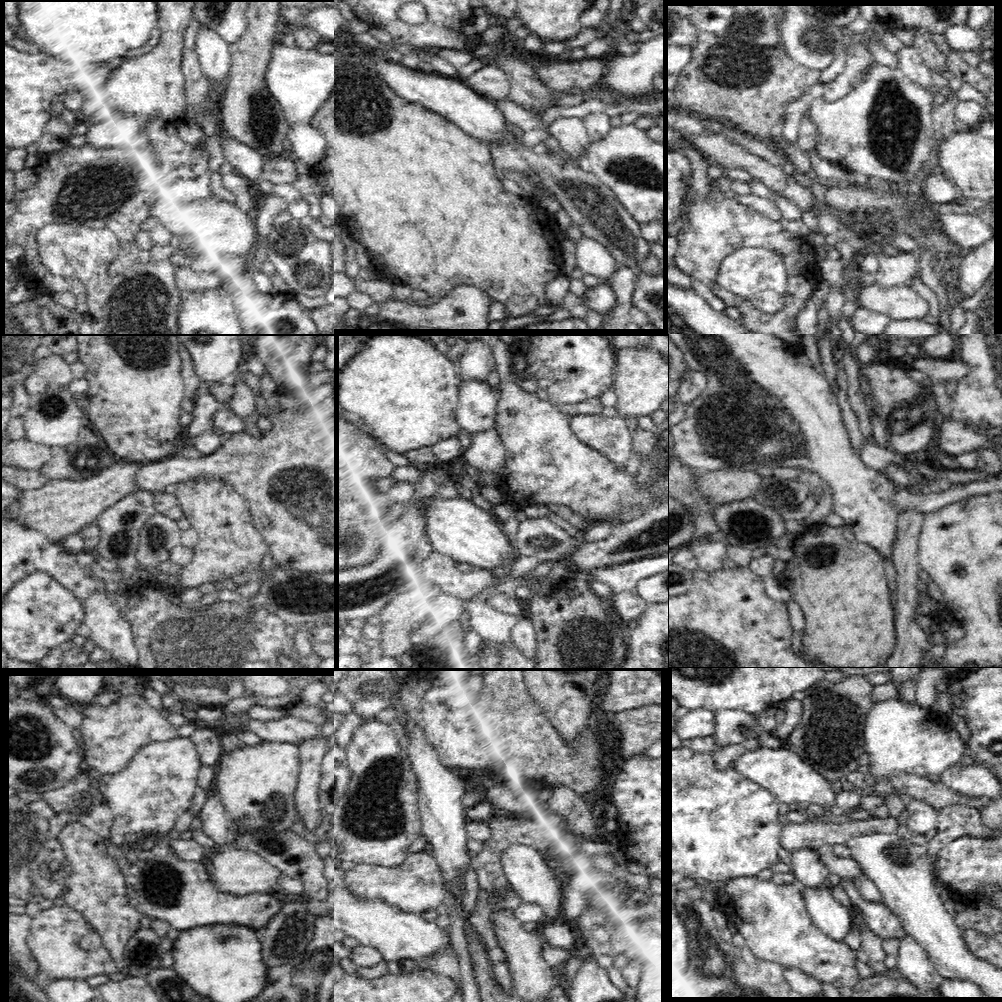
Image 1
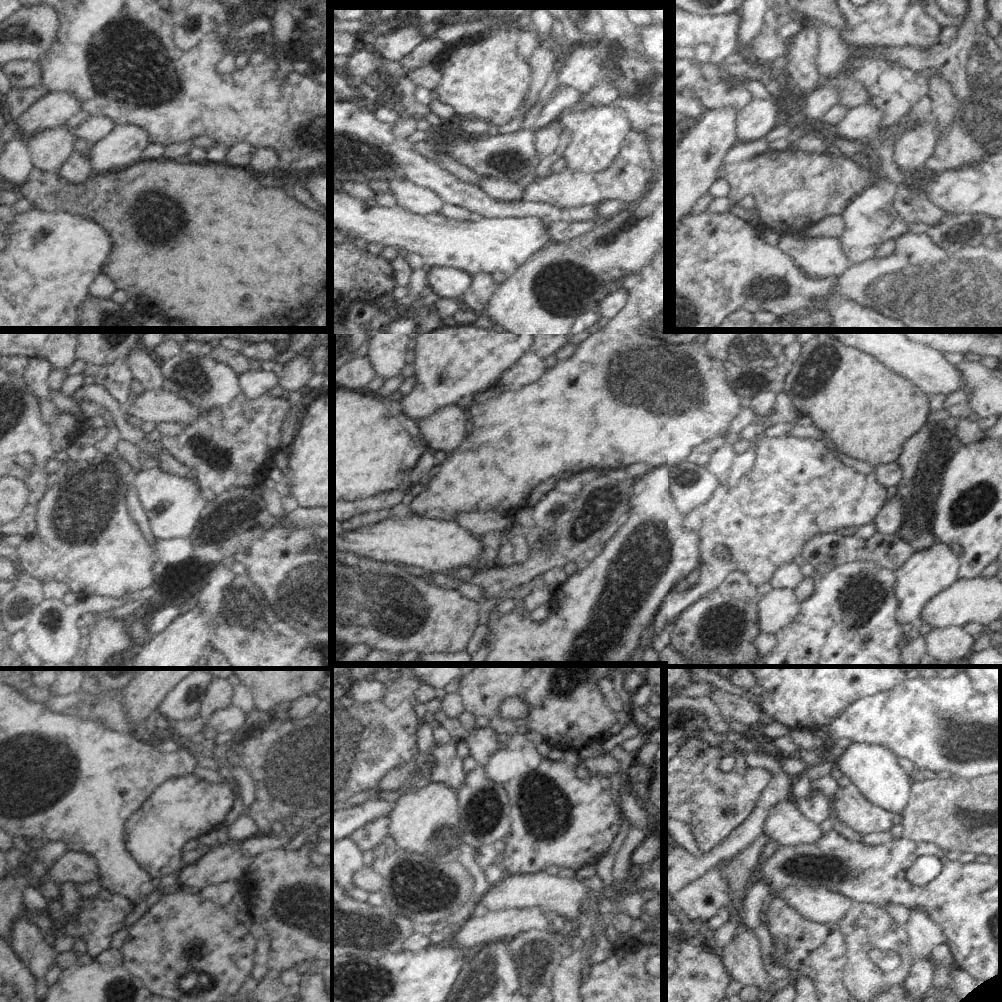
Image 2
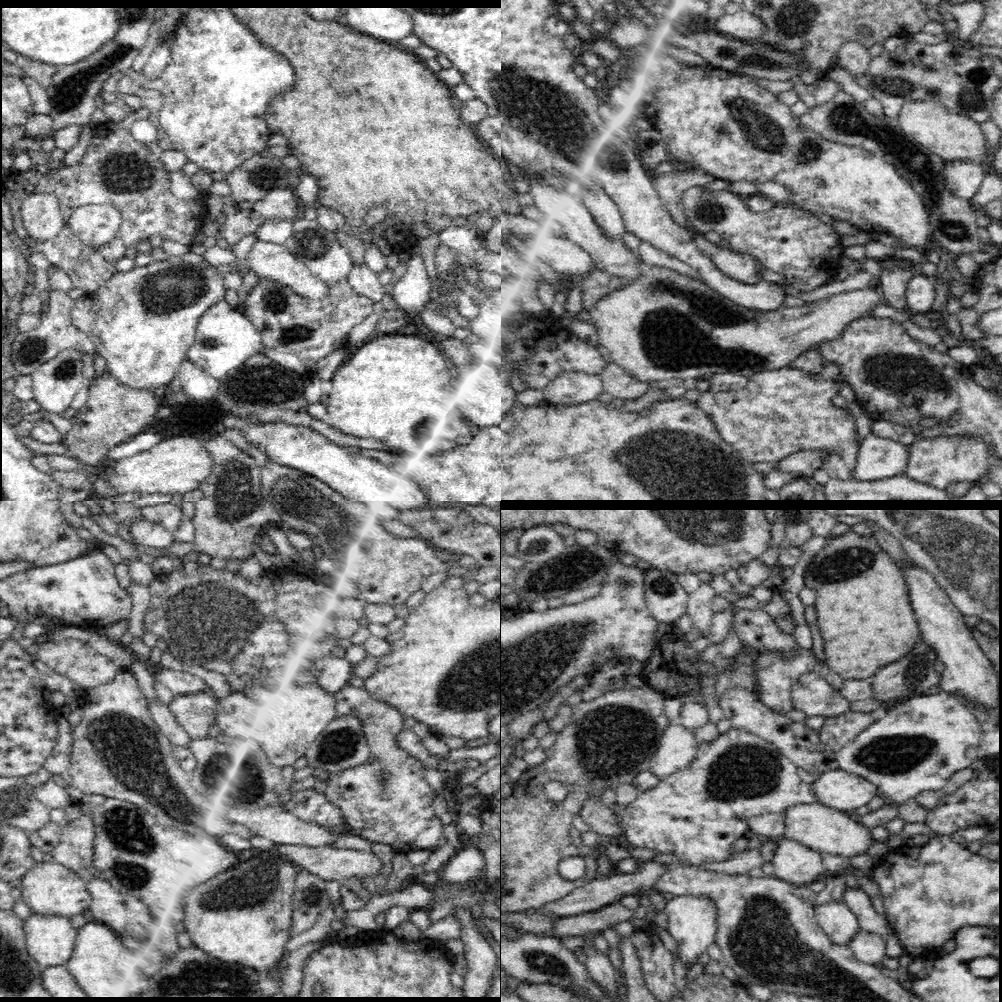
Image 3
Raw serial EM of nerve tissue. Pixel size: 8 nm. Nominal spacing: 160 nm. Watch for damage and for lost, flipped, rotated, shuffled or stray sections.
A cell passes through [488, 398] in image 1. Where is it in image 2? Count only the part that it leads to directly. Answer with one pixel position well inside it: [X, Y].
[462, 352]

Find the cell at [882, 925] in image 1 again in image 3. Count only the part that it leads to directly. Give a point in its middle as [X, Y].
[932, 891]

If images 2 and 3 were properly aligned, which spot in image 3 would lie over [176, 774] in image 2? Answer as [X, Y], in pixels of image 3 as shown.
[84, 561]

